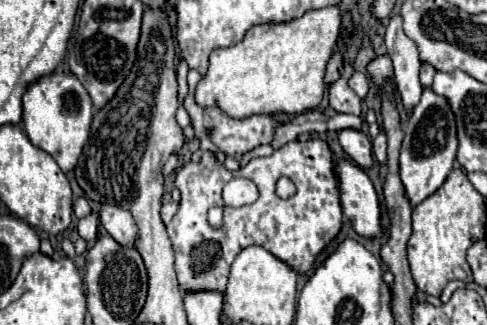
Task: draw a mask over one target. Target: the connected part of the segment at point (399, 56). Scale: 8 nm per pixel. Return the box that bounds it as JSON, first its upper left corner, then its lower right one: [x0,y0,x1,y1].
[386,16,422,110]

